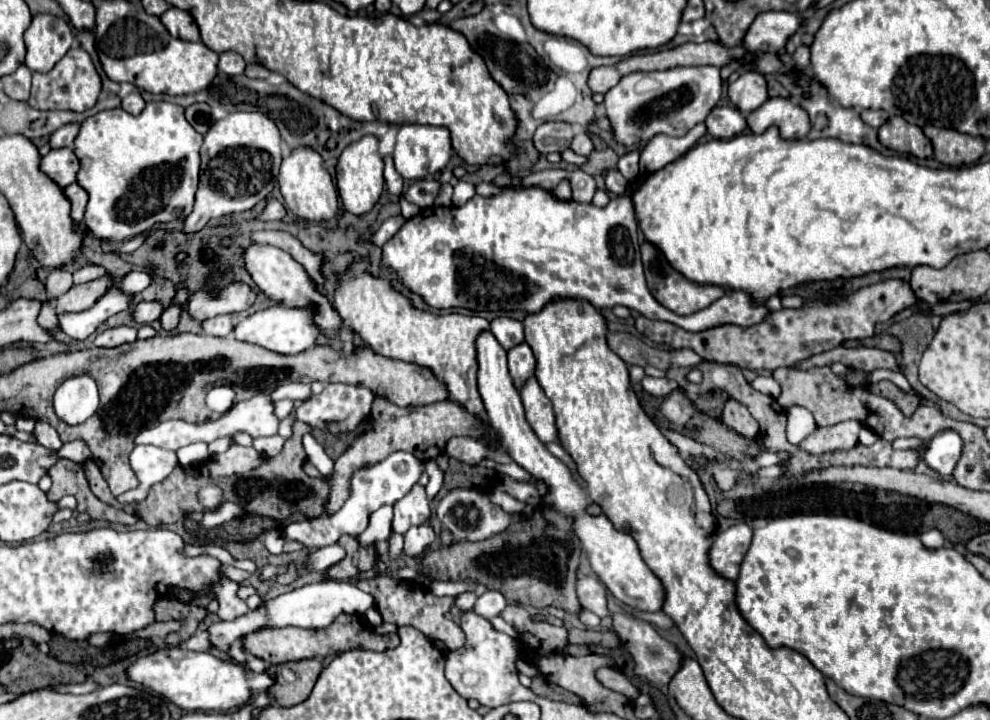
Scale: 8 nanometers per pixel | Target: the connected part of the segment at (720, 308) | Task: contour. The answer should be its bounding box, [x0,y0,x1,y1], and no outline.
[383,187,771,333]

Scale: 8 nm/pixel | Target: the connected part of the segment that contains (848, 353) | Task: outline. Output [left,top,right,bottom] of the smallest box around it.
[795,347,899,371]

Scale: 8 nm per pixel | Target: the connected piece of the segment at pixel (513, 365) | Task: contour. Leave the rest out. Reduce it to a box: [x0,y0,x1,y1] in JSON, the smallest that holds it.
[507,341,535,389]

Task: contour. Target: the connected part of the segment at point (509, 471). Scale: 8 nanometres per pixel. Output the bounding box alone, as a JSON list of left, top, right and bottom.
[481,461,533,483]

